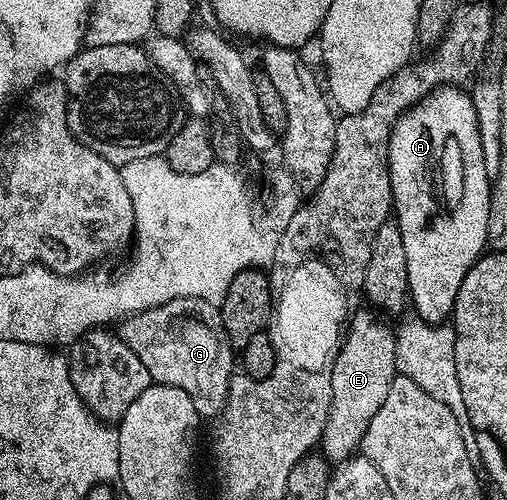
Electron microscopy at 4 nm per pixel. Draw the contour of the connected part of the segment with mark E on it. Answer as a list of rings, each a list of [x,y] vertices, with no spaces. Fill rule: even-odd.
[[[357,310],[348,322],[344,344],[340,346],[337,360],[334,361],[333,401],[322,440],[323,454],[332,461],[351,459],[361,450],[366,425],[370,425],[382,401],[386,401],[386,393],[390,393],[390,385],[397,374],[396,331],[380,320],[381,316],[375,310],[364,310]]]

